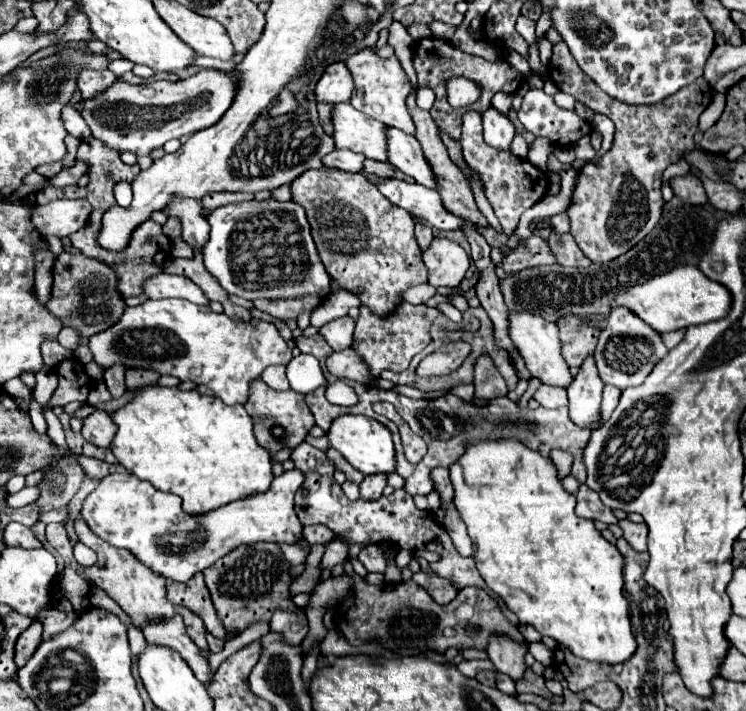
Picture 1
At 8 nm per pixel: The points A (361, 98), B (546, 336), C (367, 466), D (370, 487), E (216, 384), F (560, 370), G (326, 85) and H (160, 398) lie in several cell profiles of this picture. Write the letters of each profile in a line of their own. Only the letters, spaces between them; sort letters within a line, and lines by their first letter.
A
B F
C
D
E
G
H

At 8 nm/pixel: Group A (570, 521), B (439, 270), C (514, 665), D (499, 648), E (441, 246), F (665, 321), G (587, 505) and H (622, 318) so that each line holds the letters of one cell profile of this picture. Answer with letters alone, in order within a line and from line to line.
A
B E
C D
F
G
H

